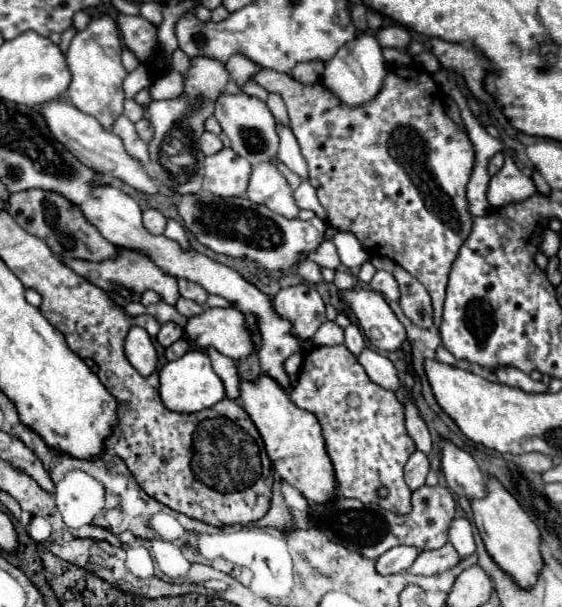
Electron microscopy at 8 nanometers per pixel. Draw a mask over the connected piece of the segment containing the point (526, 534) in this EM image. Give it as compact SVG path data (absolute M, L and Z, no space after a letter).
M488 479L488 495L484 499L472 501L472 511L474 511L474 523L494 563L506 575L510 575L518 583L518 587L532 589L544 567L540 551L542 535L536 523L522 511L518 501L514 501L514 497L510 497L510 493L506 493L506 489L502 489L502 485L498 485L498 481L494 479Z

